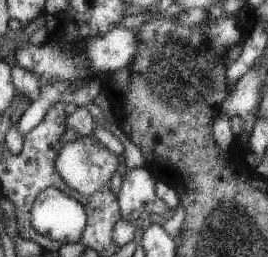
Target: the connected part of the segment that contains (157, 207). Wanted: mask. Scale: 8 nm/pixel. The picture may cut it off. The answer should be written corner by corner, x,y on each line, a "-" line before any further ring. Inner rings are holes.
145,166
127,169
118,190
120,212
128,221
138,221
140,214
162,214
167,206
156,195
156,179

